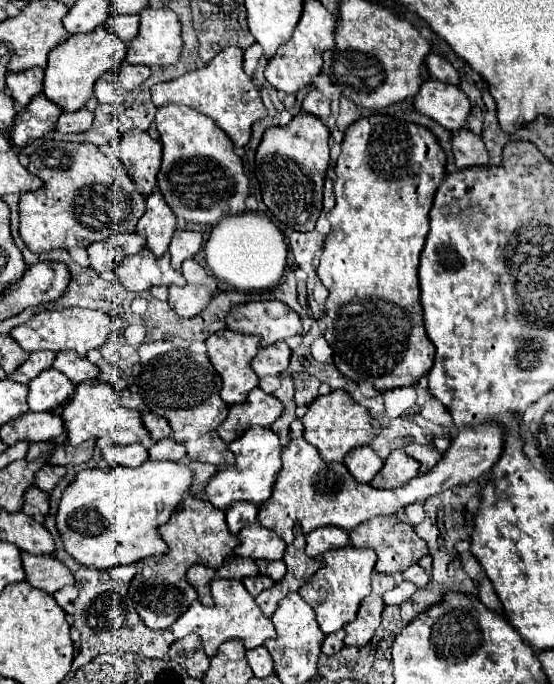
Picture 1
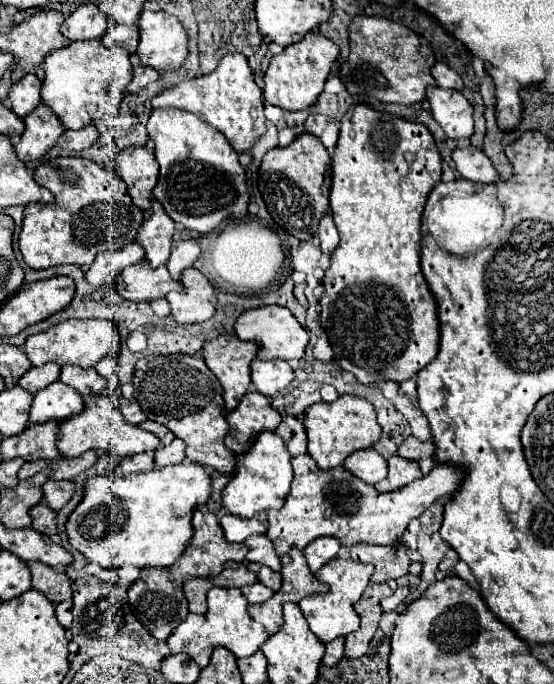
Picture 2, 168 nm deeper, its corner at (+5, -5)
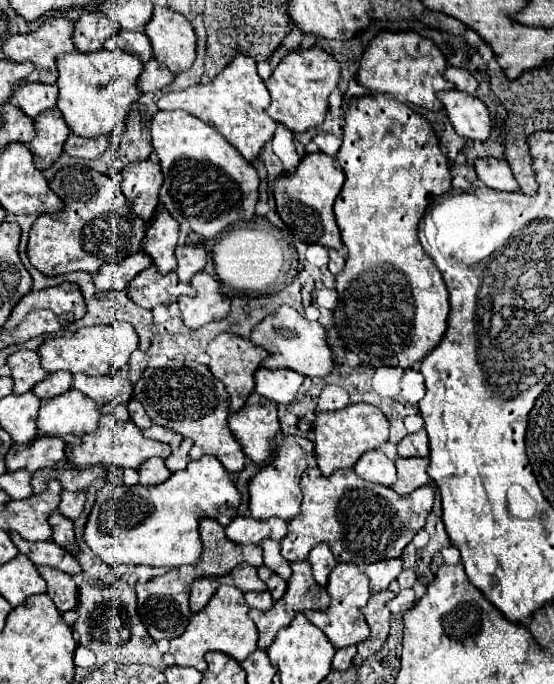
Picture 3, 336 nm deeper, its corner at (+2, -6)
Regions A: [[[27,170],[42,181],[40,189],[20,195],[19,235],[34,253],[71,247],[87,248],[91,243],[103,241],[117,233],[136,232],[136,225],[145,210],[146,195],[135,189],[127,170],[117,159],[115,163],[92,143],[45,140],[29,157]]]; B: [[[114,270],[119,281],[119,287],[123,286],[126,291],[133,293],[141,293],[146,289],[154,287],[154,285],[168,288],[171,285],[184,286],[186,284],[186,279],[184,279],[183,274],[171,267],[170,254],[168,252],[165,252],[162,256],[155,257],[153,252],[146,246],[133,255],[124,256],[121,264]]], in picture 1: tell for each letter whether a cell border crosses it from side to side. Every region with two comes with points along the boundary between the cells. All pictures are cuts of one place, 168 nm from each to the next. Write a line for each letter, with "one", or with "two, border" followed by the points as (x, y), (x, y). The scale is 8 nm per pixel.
A: one
B: one

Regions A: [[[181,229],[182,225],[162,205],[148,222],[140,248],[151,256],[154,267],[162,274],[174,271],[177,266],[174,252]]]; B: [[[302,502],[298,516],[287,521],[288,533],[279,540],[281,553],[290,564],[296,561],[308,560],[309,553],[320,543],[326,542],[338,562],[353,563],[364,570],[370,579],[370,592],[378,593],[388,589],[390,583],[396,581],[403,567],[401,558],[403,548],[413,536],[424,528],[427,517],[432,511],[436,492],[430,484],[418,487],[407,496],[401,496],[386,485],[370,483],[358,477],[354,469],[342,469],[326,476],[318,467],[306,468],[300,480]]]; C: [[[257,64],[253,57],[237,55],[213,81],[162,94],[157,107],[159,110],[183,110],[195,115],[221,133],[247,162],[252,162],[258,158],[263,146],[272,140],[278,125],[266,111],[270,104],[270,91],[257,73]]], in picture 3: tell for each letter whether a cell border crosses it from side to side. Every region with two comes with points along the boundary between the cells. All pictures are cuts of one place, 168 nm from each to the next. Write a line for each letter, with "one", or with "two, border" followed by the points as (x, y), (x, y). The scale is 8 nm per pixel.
A: one
B: two, border (400, 558), (392, 557), (376, 560), (362, 568)
C: one

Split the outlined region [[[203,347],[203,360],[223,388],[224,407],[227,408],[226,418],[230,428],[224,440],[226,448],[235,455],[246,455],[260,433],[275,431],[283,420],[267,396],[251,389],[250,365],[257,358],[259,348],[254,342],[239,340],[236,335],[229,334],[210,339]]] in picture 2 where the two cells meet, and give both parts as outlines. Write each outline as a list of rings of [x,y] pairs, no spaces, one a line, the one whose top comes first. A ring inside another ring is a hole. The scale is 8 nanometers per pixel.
[[[224,334],[208,340],[203,345],[203,360],[218,378],[223,388],[224,407],[227,411],[235,410],[242,397],[251,390],[250,365],[257,358],[258,346],[251,341],[239,340],[236,335]]]
[[[251,389],[242,397],[235,410],[227,411],[230,430],[224,442],[226,448],[235,455],[246,455],[260,433],[275,431],[281,424],[283,418],[268,399]]]

